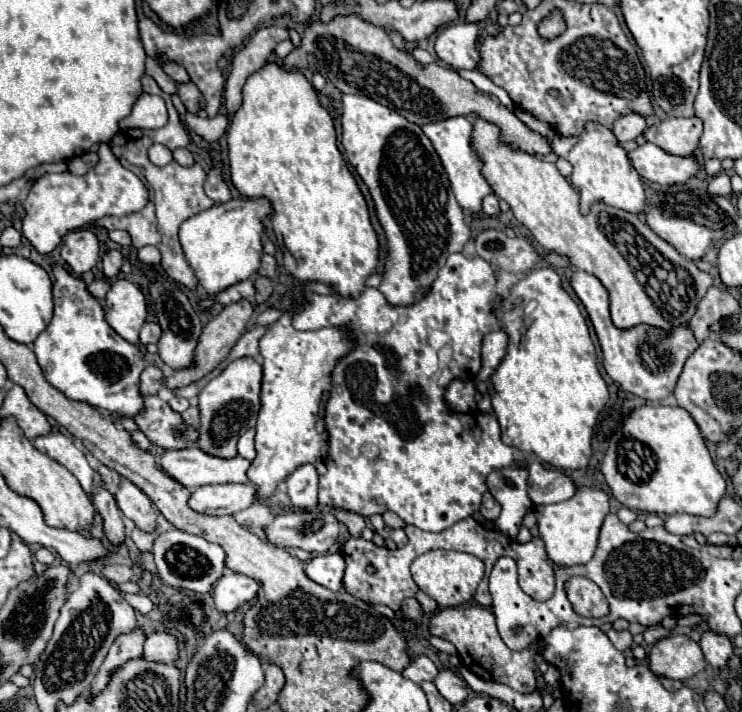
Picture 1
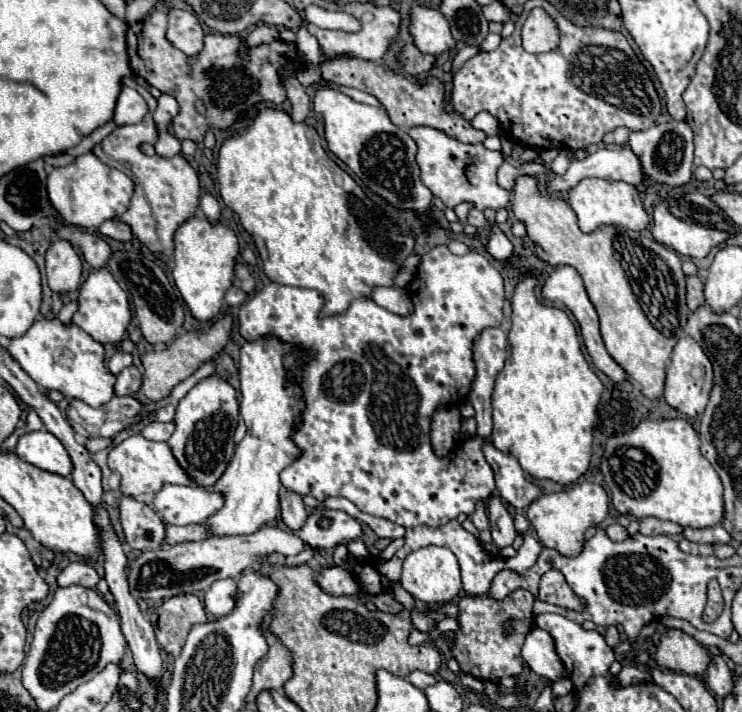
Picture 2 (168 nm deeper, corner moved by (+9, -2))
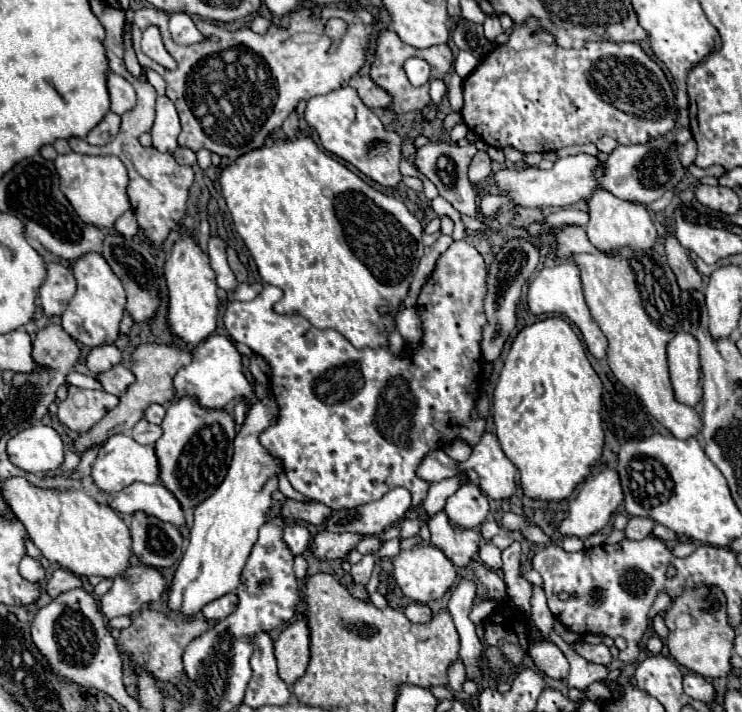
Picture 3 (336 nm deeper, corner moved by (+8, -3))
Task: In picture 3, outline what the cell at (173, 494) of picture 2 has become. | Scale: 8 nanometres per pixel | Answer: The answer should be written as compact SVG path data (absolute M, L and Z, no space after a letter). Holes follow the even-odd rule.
M129 484L113 496L109 506L119 514L145 512L173 526L183 526L185 516L177 498L161 484Z

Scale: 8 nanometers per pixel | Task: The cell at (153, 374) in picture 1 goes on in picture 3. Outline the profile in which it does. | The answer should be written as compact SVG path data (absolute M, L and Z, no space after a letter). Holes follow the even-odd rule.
M115 364L109 370L95 374L95 378L101 382L103 390L113 396L121 396L127 390L127 386L135 382L133 372L129 368L125 368L123 364Z

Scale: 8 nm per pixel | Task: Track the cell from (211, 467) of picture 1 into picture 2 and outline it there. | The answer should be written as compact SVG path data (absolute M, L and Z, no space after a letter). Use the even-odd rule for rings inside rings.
M134 435L126 439L124 443L112 447L108 455L108 465L112 471L118 471L122 475L120 491L130 497L138 497L140 493L146 493L146 491L159 492L162 489L162 483L174 483L174 485L192 485L194 483L194 479L190 479L190 475L186 475L186 471L178 467L178 461L174 459L168 443L156 443L142 435Z

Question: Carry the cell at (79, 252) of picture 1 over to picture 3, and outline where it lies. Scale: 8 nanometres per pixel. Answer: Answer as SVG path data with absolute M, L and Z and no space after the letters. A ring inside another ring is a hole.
M59 262L47 266L47 278L39 288L39 300L45 316L61 316L75 294L75 278L71 270Z

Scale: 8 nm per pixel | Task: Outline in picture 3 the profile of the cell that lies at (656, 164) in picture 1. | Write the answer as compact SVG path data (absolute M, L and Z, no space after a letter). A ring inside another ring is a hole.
M577 154L559 158L551 170L541 170L537 166L527 168L501 168L493 172L493 180L497 184L499 196L507 196L515 206L521 208L547 208L547 206L569 206L573 202L585 200L595 188L597 180L593 178L593 168L601 164L595 156Z

